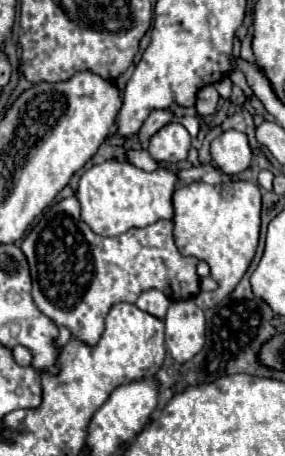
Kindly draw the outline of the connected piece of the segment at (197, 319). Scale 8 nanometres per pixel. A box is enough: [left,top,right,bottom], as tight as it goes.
[166,300,204,362]

